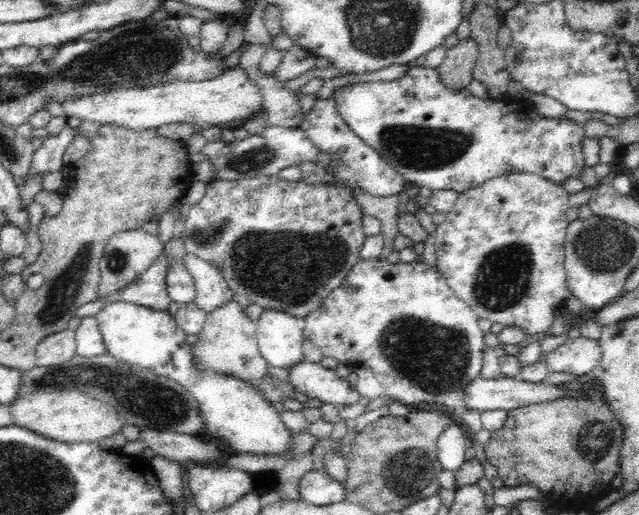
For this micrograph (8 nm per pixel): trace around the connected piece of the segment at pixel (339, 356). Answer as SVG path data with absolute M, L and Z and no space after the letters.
M386 258L376 259L360 259L356 263L355 267L348 273L348 276L344 278L344 281L340 284L340 287L332 289L328 295L324 298L322 305L317 307L312 313L303 319L304 337L306 340L312 343L316 348L320 349L324 357L334 358L340 363L345 363L352 367L359 367L360 365L368 365L372 369L375 377L383 387L385 395L388 395L390 399L395 402L400 402L404 405L416 405L418 403L440 403L443 405L446 412L456 413L453 418L457 418L458 422L464 422L468 425L474 436L480 429L483 428L481 418L478 412L463 411L464 404L464 387L474 381L476 377L480 377L482 371L482 365L484 365L484 359L482 358L482 351L486 349L484 343L484 332L480 326L478 326L479 317L476 316L474 310L468 306L467 303L456 297L454 290L447 284L446 278L440 273L437 267L430 267L424 262L415 263L402 263L399 261L396 264L390 263Z

